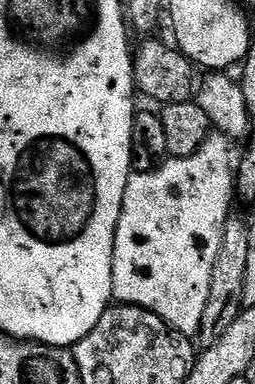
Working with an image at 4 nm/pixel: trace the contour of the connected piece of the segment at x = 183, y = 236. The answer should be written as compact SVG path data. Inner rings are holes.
M211 133L191 157L166 158L153 171L130 174L113 250L113 299L118 304L147 309L176 331L200 332L207 293L211 293L211 269L215 269L225 222L231 214L229 198L235 195L235 159L229 156L229 147L230 140L224 135Z

